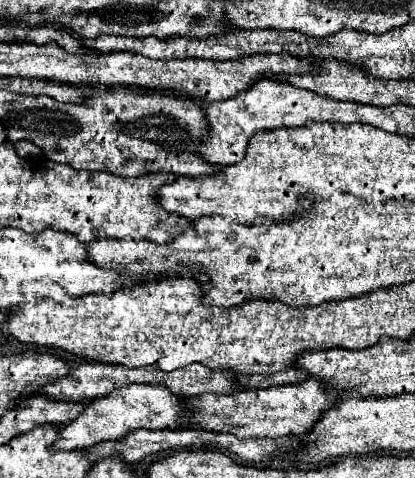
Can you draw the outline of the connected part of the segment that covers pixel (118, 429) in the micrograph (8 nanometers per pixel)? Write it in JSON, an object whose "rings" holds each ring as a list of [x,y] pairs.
{"rings":[[[126,385],[114,389],[106,397],[92,399],[86,409],[68,425],[60,429],[58,439],[52,443],[50,449],[58,451],[74,451],[86,449],[100,441],[118,441],[126,437],[134,429],[180,429],[188,427],[190,411],[182,409],[184,401],[170,393],[170,389],[162,389],[160,385]]]}

